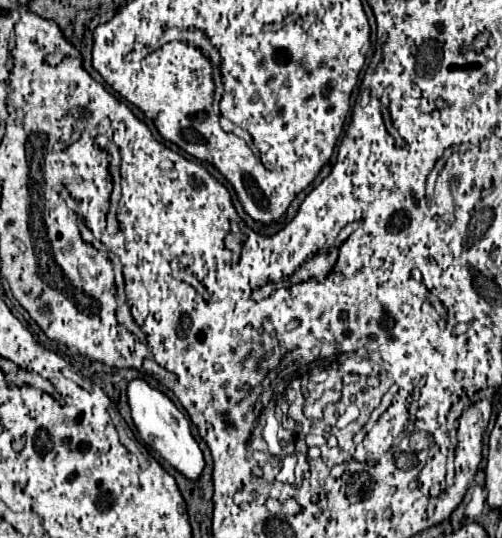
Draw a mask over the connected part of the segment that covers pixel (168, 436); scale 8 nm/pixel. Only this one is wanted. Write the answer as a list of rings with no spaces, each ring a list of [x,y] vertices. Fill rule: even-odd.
[[[133,379],[129,381],[127,387],[127,399],[129,399],[129,407],[131,407],[131,415],[133,415],[133,423],[137,427],[137,431],[141,433],[143,441],[149,443],[163,459],[167,459],[177,471],[181,471],[185,477],[189,479],[197,479],[203,471],[203,453],[197,445],[197,441],[191,435],[191,427],[189,421],[185,419],[185,415],[175,407],[175,403],[161,393],[159,389],[151,387],[145,379]]]

